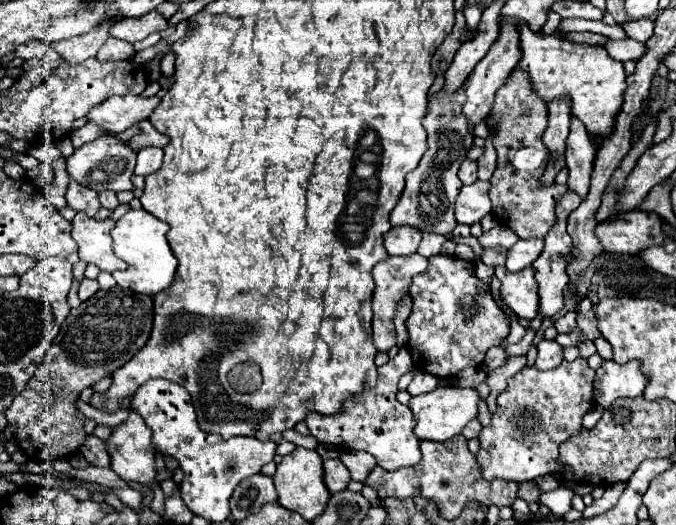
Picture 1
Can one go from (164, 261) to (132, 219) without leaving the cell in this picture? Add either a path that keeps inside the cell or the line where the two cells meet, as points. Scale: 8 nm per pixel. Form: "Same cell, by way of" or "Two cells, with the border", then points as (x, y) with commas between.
Same cell, by way of (147, 240)

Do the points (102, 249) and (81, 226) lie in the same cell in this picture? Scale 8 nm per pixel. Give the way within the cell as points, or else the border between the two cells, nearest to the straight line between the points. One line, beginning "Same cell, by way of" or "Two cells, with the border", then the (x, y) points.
Same cell, by way of (92, 236)

